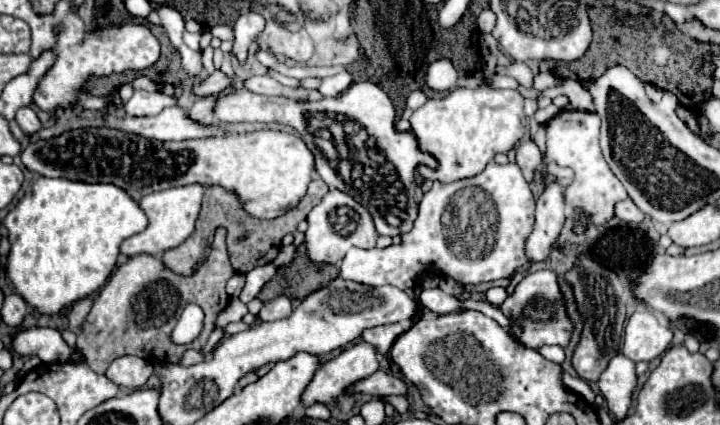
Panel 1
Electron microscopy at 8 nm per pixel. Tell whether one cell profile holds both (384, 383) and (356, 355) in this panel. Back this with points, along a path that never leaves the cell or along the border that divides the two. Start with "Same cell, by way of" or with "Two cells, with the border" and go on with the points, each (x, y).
Two cells, with the border (346, 394), (346, 387), (351, 387), (354, 383), (369, 378), (369, 376), (372, 376), (377, 370), (382, 368)

